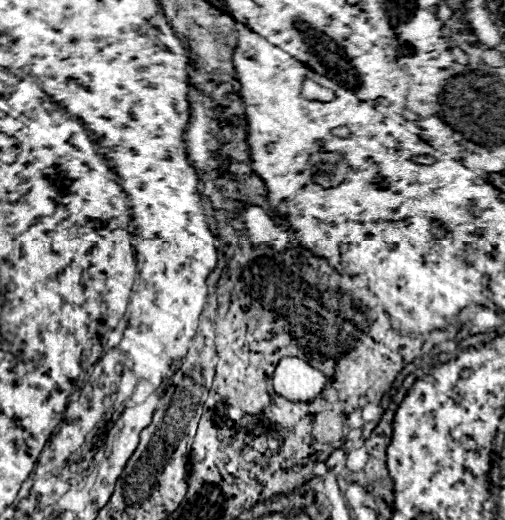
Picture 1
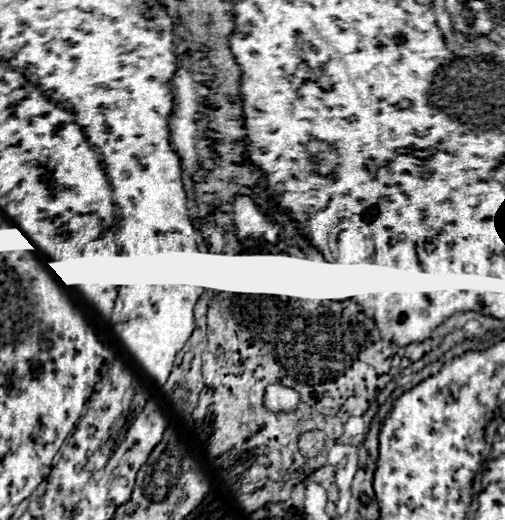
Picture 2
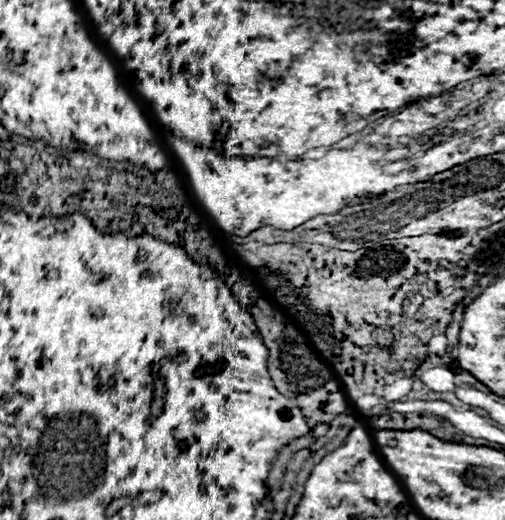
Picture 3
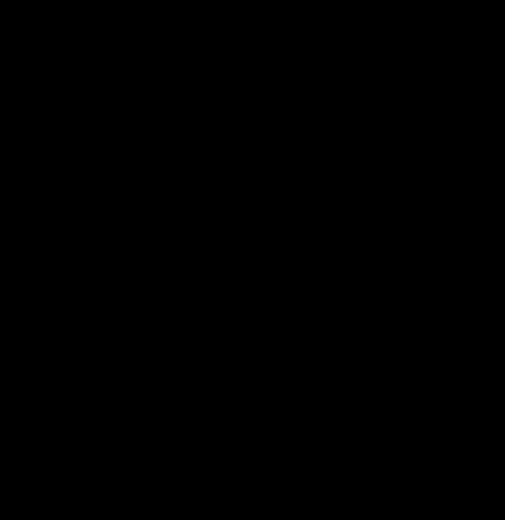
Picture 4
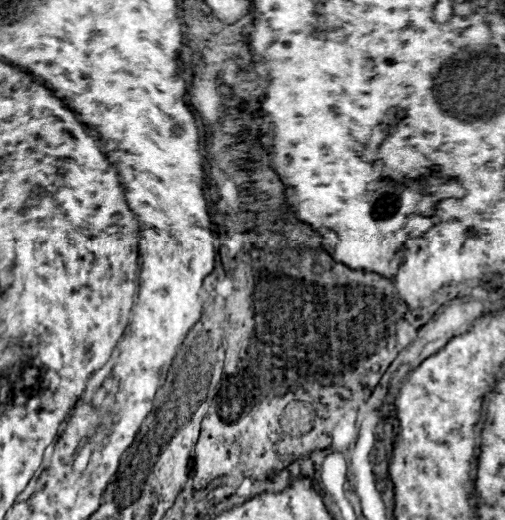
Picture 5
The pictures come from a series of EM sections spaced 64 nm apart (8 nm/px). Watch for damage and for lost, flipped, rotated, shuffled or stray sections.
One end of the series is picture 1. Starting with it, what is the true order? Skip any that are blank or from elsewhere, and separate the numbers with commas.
1, 2, 3, 5

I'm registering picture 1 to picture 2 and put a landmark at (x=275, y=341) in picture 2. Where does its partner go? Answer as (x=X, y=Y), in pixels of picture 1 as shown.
(x=290, y=316)

